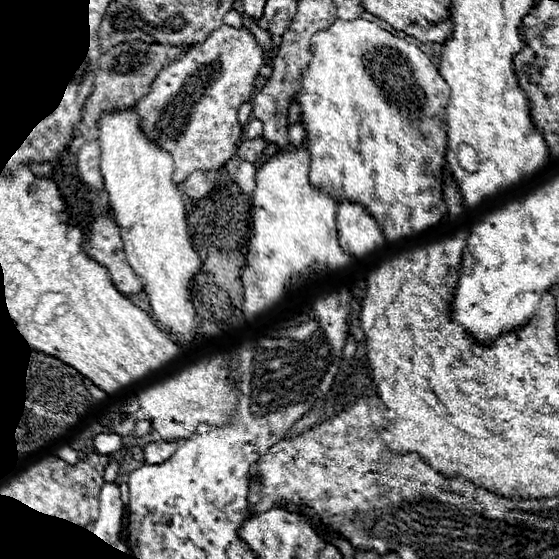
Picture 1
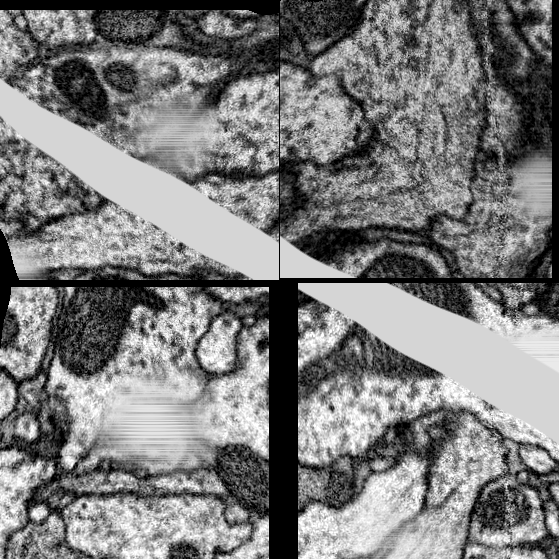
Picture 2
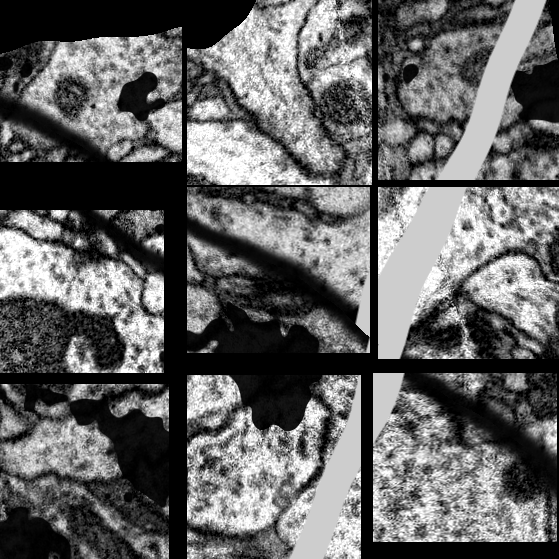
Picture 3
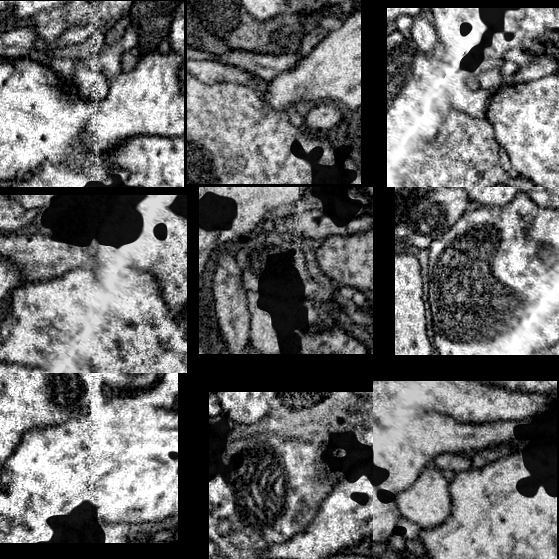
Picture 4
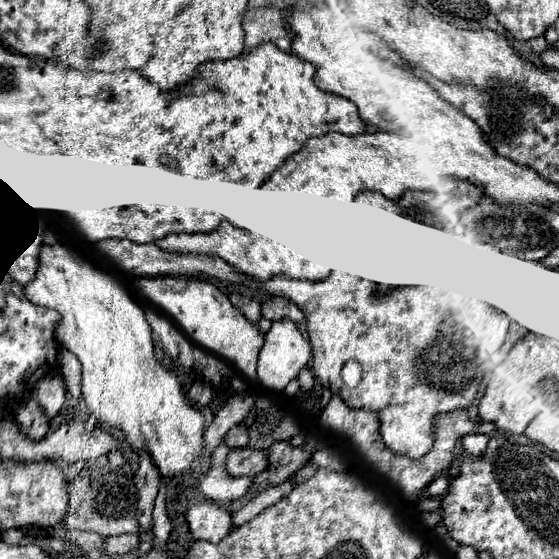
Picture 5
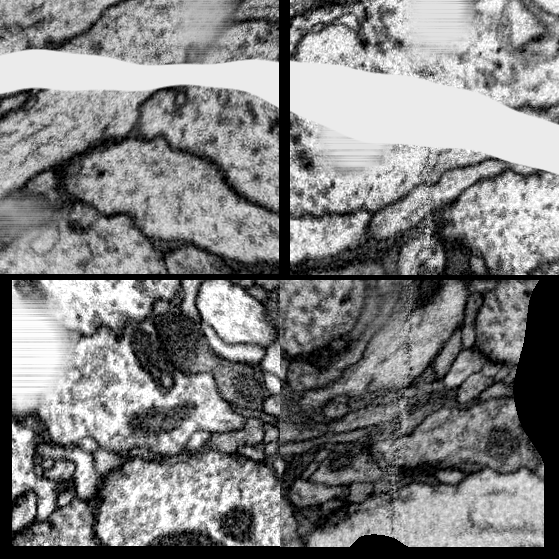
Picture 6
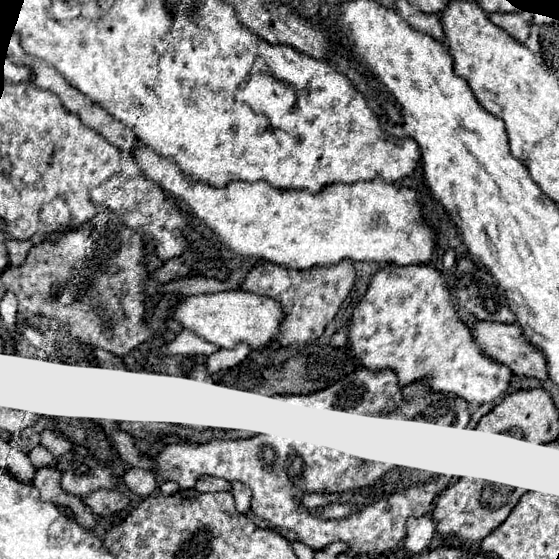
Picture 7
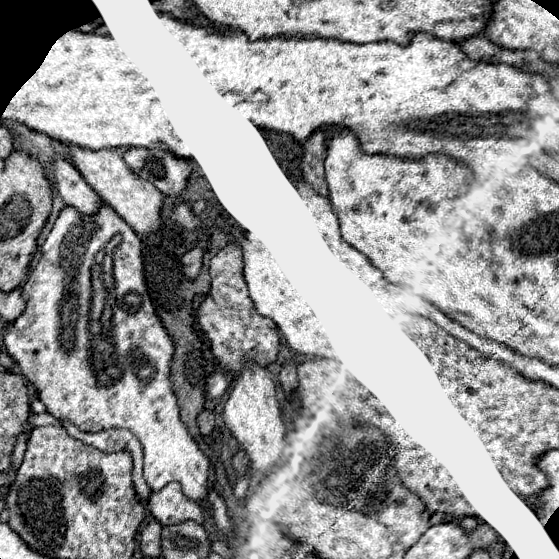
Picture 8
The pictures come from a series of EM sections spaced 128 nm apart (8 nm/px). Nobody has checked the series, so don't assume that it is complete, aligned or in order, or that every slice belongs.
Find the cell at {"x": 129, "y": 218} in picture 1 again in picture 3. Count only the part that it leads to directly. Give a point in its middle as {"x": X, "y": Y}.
{"x": 229, "y": 153}

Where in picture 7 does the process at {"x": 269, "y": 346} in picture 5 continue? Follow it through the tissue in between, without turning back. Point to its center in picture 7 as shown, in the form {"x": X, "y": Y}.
{"x": 221, "y": 319}

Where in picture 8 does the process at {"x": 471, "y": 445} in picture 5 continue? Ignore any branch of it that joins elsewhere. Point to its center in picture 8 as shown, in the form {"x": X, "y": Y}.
{"x": 9, "y": 307}

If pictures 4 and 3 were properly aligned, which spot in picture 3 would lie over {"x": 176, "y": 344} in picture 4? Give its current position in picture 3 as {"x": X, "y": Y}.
{"x": 331, "y": 404}

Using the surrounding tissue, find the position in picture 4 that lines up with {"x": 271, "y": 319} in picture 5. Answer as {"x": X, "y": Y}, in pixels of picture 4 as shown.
{"x": 457, "y": 480}

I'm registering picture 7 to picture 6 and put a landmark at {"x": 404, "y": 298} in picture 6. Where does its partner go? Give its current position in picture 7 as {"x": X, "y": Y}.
{"x": 95, "y": 243}

